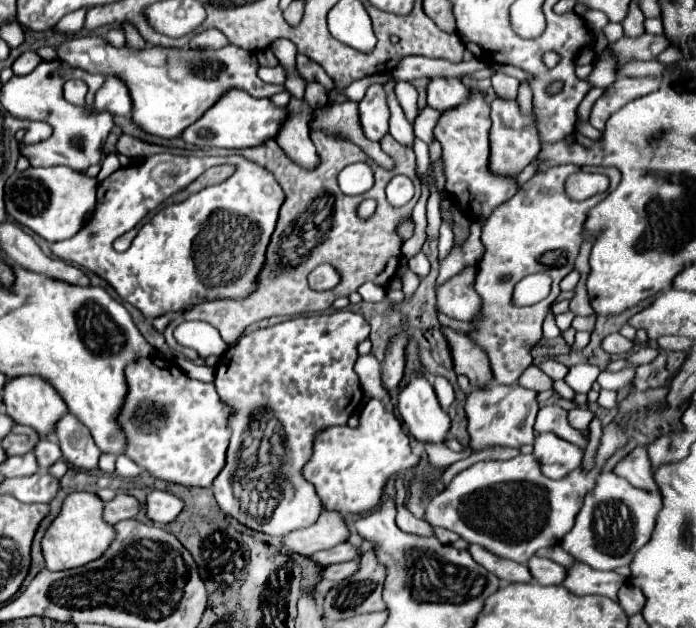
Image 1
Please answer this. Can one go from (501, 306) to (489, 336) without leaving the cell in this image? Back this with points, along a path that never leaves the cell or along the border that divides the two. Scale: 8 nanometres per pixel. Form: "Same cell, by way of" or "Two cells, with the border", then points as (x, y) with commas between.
Same cell, by way of (486, 335)

